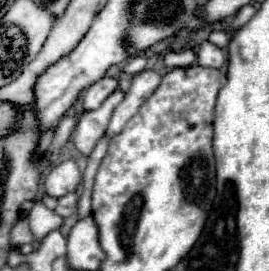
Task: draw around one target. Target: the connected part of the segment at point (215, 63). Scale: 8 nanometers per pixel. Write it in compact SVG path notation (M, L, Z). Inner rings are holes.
M205 40L201 46L199 46L199 50L197 50L197 62L201 64L201 66L209 66L209 68L221 68L223 64L225 64L225 52L219 48L219 46L215 46L215 44L211 44L209 40Z

